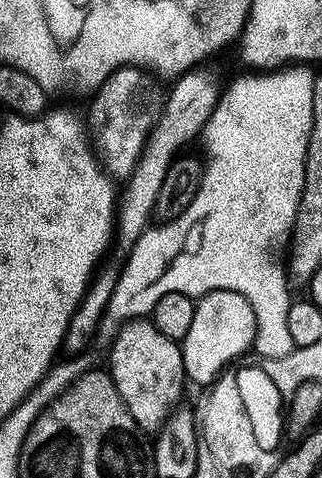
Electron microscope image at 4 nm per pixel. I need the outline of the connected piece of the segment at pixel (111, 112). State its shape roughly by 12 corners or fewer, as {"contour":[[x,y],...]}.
{"contour":[[118,69],[84,113],[99,165],[134,174],[164,89],[147,70]]}

